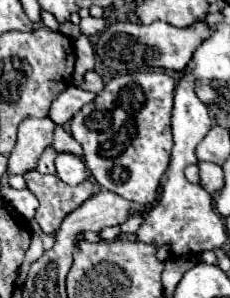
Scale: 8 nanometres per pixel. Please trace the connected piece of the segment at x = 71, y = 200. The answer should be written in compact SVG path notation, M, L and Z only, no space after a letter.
M35 170L29 172L27 176L29 176L27 188L33 190L33 194L39 198L35 220L39 222L45 234L55 234L63 218L77 206L81 206L95 192L93 182L69 186L63 184L63 180L59 180L57 176L43 176Z

